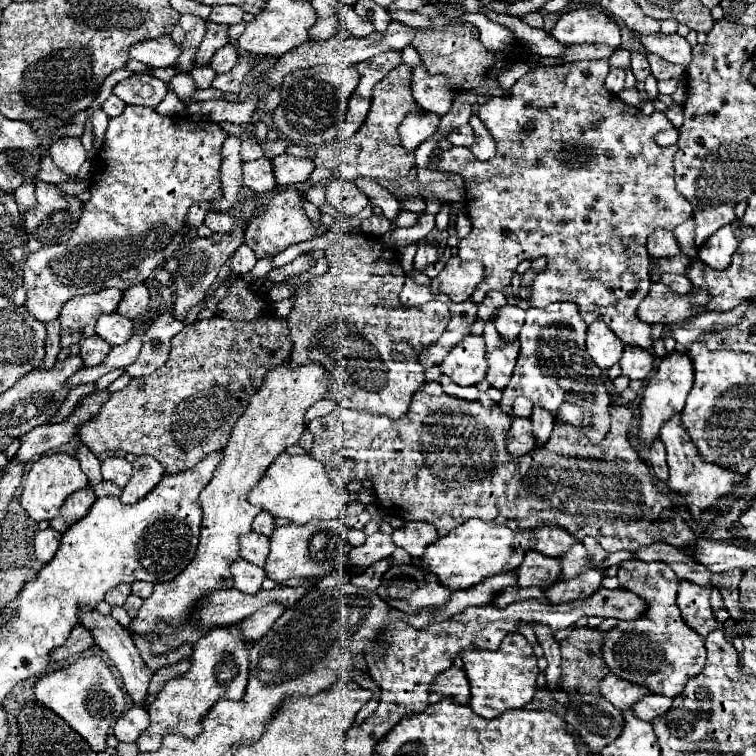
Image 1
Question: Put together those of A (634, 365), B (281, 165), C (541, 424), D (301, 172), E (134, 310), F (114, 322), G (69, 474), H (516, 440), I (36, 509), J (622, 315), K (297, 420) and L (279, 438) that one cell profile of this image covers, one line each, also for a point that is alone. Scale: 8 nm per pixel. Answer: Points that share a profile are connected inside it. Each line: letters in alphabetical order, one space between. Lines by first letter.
A
B D
C
E
F
G I
H
J
K L

